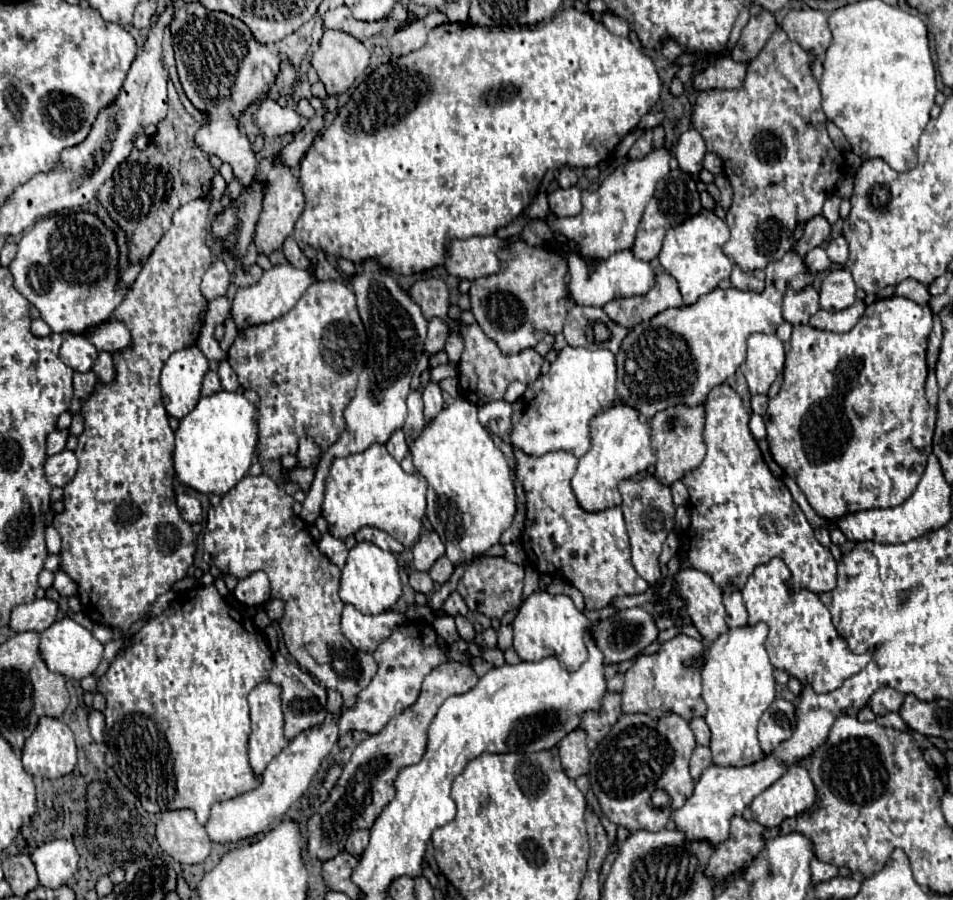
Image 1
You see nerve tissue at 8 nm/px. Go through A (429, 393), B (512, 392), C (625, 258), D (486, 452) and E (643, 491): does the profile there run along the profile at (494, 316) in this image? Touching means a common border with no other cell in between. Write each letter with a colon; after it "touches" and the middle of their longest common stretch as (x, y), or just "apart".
A: apart
B: apart
C: touches (566, 261)
D: apart
E: apart

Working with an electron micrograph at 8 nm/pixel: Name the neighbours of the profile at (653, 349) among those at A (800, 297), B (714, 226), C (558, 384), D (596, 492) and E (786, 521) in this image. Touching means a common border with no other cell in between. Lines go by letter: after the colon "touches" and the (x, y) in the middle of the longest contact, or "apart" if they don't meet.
A: touches (784, 294)
B: touches (702, 295)
C: touches (615, 378)
D: touches (635, 410)
E: touches (712, 388)

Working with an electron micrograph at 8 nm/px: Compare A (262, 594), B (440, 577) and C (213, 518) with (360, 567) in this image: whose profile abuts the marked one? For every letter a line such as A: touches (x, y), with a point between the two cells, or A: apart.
A: apart
B: apart
C: touches (339, 587)

